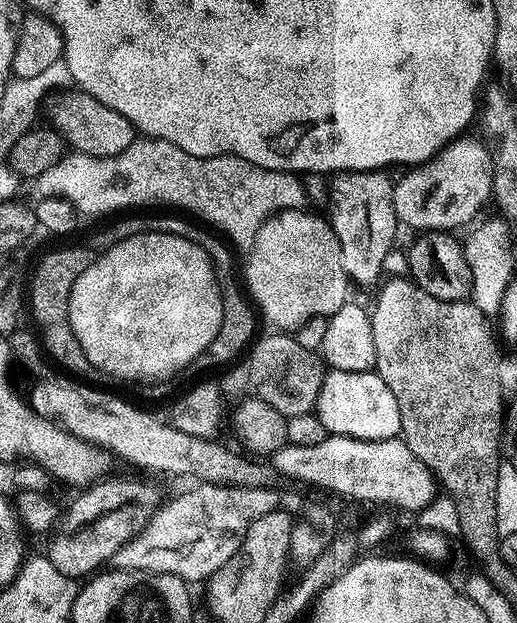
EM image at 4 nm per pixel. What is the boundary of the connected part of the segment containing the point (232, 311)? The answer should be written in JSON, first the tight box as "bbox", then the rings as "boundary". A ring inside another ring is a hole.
{"bbox":[152,213,258,369],"boundary":[[[160,213],[160,223],[152,223],[152,227],[160,227],[160,233],[170,233],[171,235],[194,241],[194,245],[198,245],[210,257],[212,268],[216,270],[220,296],[224,299],[222,301],[222,325],[214,337],[214,341],[210,341],[210,345],[202,352],[204,363],[210,363],[214,369],[220,369],[223,363],[228,363],[231,359],[238,358],[240,354],[241,358],[249,350],[253,340],[257,338],[256,319],[258,320],[258,315],[254,310],[253,304],[242,294],[242,287],[238,282],[237,268],[236,271],[232,268],[233,248],[223,238],[213,234],[211,230],[205,229],[187,218],[177,217],[172,213]],[[175,217],[180,219],[175,219]],[[236,279],[238,284],[236,284]],[[240,291],[242,296],[240,296]]]}

